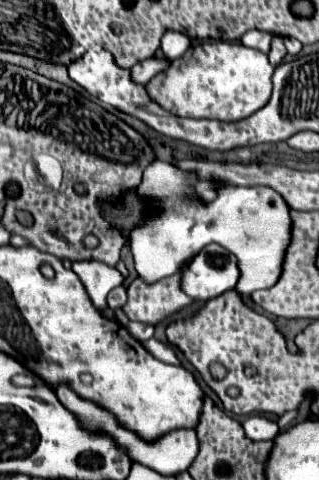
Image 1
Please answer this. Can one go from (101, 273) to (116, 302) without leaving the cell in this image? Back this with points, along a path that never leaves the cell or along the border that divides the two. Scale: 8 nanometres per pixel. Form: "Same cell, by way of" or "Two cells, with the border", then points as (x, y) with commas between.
Two cells, with the border (106, 307), (106, 297), (109, 295), (109, 292), (111, 292), (111, 290), (114, 290), (115, 288), (118, 288), (119, 286), (124, 285)

